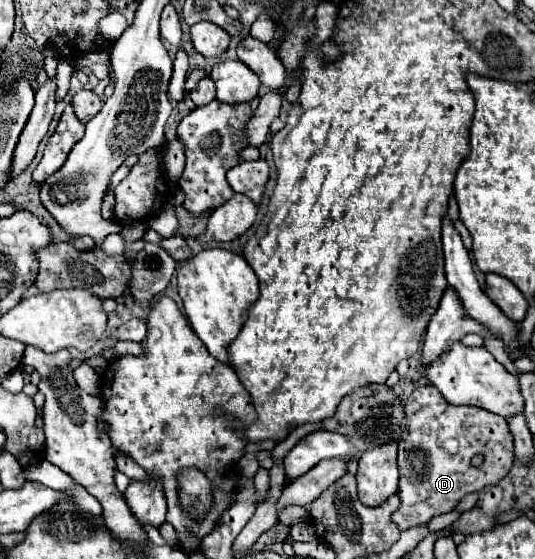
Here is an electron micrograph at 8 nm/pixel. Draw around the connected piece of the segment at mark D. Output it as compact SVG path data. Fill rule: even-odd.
M434 384L418 386L410 394L404 412L406 412L406 436L398 444L400 446L400 450L398 450L400 508L392 516L392 522L400 530L428 524L434 516L452 512L466 494L482 490L486 486L494 486L510 472L510 468L514 464L514 440L512 440L506 418L492 414L488 410L482 410L482 408L474 408L474 406L452 406L444 400L444 396L438 392L438 388ZM474 454L486 456L486 462L483 462L480 468L474 468L470 464Z

